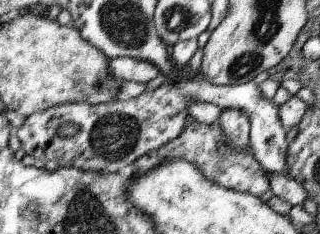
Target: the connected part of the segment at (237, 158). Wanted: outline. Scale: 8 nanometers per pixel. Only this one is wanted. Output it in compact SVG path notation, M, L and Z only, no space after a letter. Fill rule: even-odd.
M190 123L182 129L182 133L172 139L170 143L144 153L142 157L138 157L132 163L132 177L142 177L146 173L150 173L152 169L164 165L164 163L172 163L172 161L188 161L190 165L194 165L196 169L200 169L200 173L204 175L204 179L208 179L210 183L216 183L224 189L230 191L238 191L238 193L250 193L258 199L262 199L274 213L288 217L288 211L292 209L292 205L284 203L282 199L278 199L274 195L274 191L270 191L270 177L268 173L260 167L260 163L254 159L250 147L246 149L234 149L230 147L230 143L226 141L220 123L214 125L202 125L202 123Z

